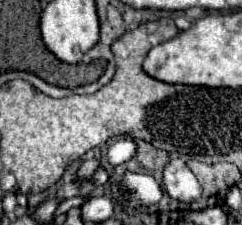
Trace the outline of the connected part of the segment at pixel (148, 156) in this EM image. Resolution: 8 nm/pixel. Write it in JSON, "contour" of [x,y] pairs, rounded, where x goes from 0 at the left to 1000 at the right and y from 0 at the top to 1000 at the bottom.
{"contour":[[[554,622],[554,631],[570,649],[570,693],[545,702],[529,729],[512,729],[512,747],[595,764],[595,773],[628,773],[661,809],[669,800],[669,738],[686,738],[694,684],[678,667],[620,649],[595,622]]]}

